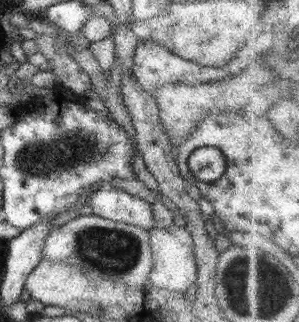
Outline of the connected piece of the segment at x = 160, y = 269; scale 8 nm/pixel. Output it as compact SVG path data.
M169 226L169 228L153 228L149 231L149 246L154 260L153 269L148 282L155 288L169 290L173 293L187 293L190 286L197 282L197 263L193 254L193 240L185 226Z

